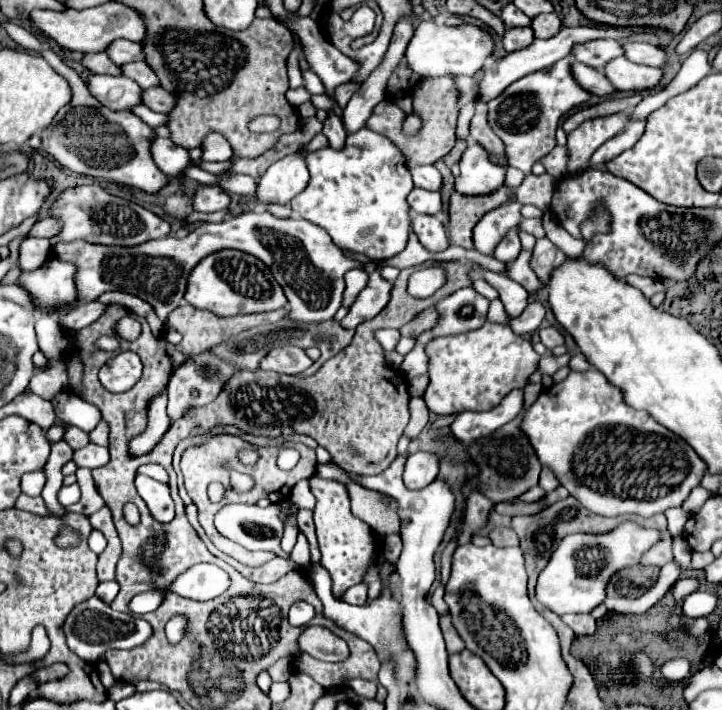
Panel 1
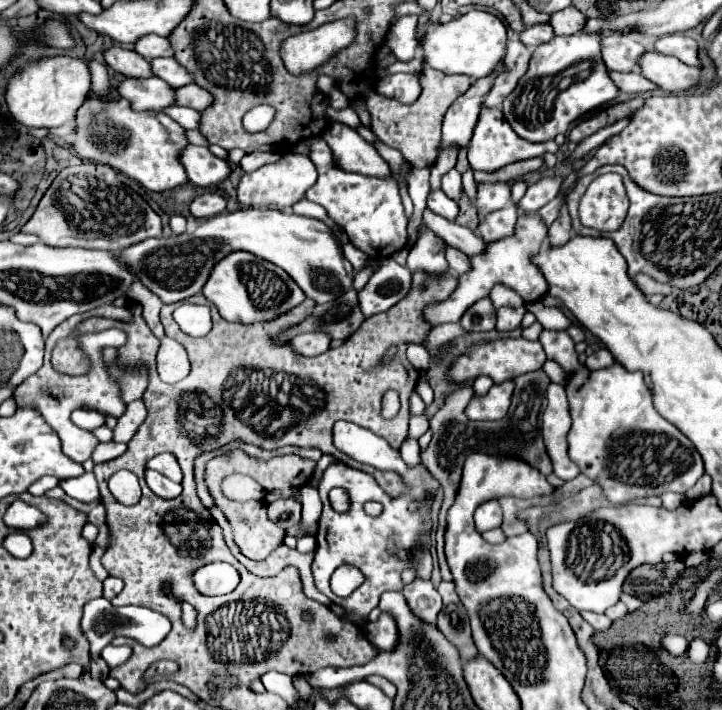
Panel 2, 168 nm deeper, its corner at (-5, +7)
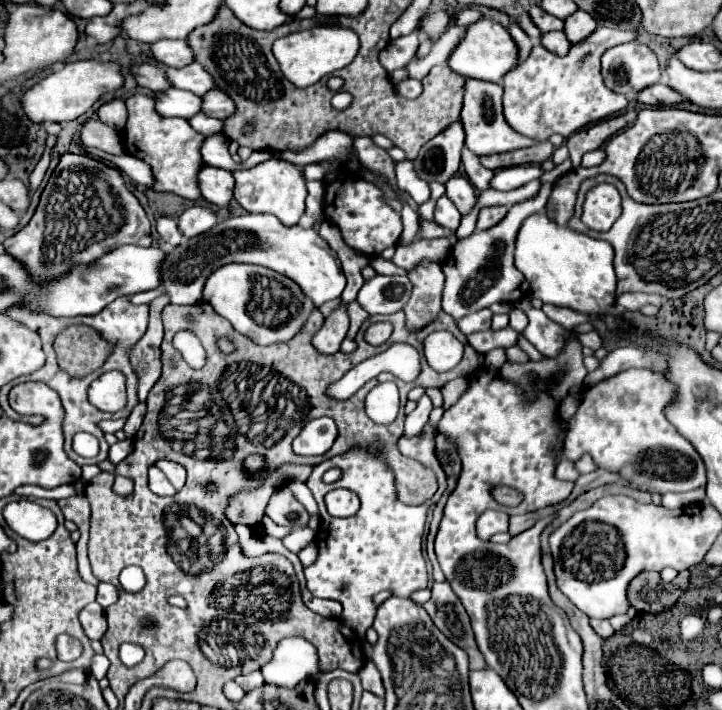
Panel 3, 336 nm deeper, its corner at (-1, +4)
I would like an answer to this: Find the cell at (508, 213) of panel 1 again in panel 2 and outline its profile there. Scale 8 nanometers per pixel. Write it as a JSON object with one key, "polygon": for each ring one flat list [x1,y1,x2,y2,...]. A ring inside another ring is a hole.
{"polygon":[[496,183,496,185,482,185,478,187,478,197,476,197,476,207,478,207,478,217,486,219,490,211,498,211,502,207,510,205,510,185,506,183]]}

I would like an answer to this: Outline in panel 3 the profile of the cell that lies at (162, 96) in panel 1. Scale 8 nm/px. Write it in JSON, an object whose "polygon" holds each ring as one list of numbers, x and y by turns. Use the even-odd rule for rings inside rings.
{"polygon":[[210,90,202,100,204,100,202,112,212,118,226,120,230,118,230,114,234,114,234,102,222,90]]}

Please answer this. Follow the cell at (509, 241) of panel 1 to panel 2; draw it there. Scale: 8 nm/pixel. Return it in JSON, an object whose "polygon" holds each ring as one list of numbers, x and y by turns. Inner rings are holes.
{"polygon":[[508,205,500,211,490,213,480,225,478,225,478,235,482,235,482,239,486,243,494,243,506,235,514,235,514,227,518,221,518,211,514,205]]}

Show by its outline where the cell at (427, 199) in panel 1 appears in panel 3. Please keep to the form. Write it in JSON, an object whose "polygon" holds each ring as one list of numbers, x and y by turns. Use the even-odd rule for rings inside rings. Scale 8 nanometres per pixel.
{"polygon":[[440,196,436,202,436,210,434,210,434,222,450,232,456,232,456,228,460,226,460,218,462,214,454,206,454,202,450,202,446,196]]}

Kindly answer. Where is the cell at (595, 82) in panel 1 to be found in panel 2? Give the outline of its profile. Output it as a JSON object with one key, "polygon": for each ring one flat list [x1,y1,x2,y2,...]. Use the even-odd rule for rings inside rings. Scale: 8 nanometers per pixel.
{"polygon":[[608,71,610,73,610,79,614,81,614,85,622,91,622,93,628,93,628,95,640,95,640,93,646,93,650,89,654,89,656,85,650,83,648,79,644,79,638,71,628,71,628,73,618,73,618,71]]}

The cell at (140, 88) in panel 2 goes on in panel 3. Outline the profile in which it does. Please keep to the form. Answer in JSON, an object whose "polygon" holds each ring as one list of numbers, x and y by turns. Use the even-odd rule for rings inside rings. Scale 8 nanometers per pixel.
{"polygon":[[170,88,166,92,156,94,154,98,156,98,156,110,162,116,178,116,190,120,194,114,202,112,202,98,186,90]]}

